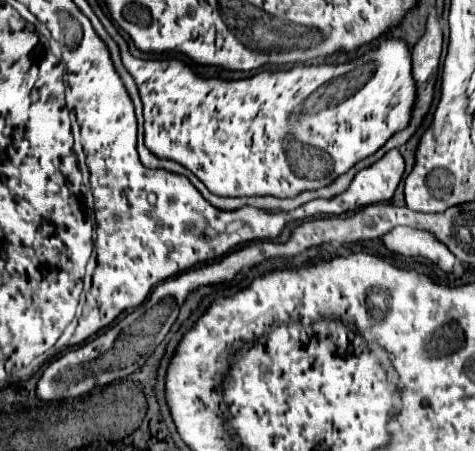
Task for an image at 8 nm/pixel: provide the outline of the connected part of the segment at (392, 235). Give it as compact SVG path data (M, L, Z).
M396 226L388 234L384 234L382 240L390 252L396 252L402 256L422 256L438 264L444 272L450 272L456 262L456 256L448 250L448 246L442 244L432 232L426 232L426 230Z

